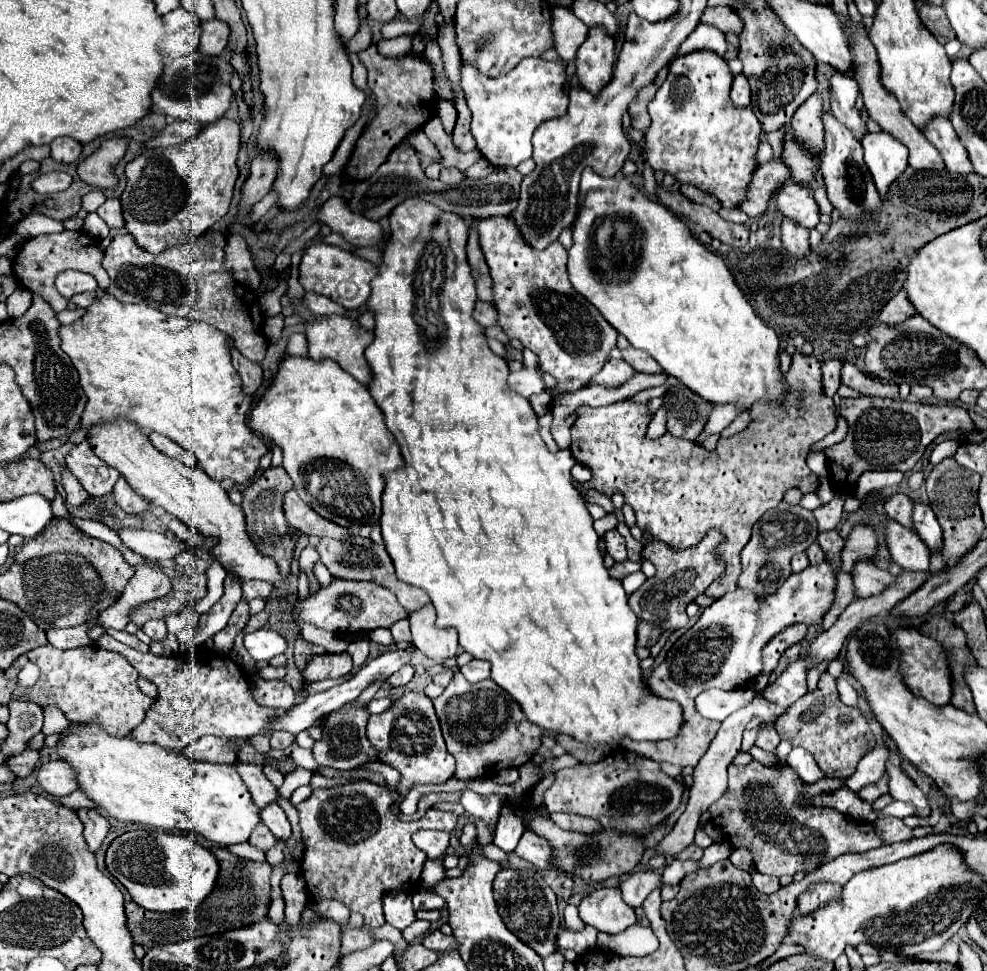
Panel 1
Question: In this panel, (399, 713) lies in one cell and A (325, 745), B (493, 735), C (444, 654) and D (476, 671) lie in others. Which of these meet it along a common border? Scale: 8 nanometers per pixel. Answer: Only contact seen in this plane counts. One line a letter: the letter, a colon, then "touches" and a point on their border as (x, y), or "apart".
A: touches (369, 739)
B: touches (444, 738)
C: apart
D: apart

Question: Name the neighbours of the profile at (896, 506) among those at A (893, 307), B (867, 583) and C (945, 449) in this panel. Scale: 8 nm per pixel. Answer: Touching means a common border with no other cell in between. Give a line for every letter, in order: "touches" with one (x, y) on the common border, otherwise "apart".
A: apart
B: apart
C: apart

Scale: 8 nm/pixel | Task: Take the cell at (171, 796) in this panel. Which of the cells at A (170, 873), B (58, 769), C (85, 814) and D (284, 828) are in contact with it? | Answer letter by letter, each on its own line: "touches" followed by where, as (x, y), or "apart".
A: touches (160, 830)
B: touches (71, 768)
C: touches (103, 813)
D: touches (260, 815)

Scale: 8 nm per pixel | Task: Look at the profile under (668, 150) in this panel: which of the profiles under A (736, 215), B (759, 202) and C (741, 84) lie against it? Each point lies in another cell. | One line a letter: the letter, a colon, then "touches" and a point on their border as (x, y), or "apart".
A: touches (730, 207)
B: touches (747, 186)
C: touches (731, 99)

